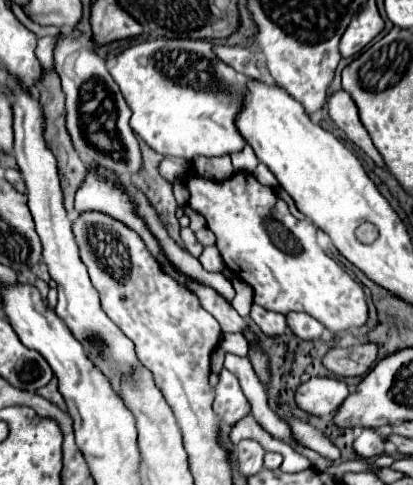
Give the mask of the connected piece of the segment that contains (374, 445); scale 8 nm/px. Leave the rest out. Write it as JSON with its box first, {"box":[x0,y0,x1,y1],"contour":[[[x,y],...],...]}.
{"box":[354,429,386,457],"contour":[[[364,429],[362,435],[354,441],[354,449],[362,457],[378,457],[384,451],[384,443],[386,443],[386,435],[384,433]]]}

